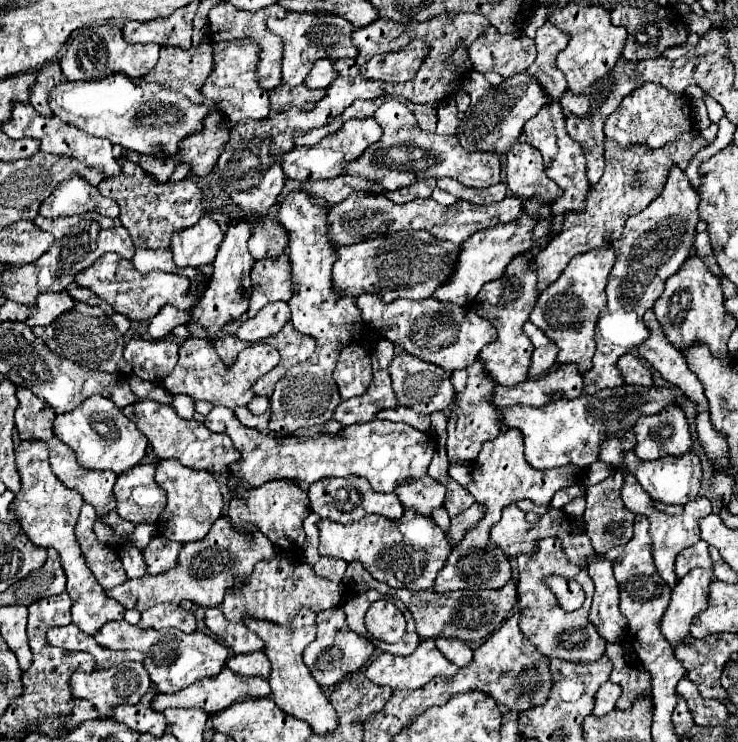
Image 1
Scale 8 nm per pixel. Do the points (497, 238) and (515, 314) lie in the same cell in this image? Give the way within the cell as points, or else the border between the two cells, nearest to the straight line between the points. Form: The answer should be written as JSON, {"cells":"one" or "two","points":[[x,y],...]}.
{"cells":"two","points":[[481,290],[486,283],[501,279],[505,275],[508,265],[513,260],[517,259],[519,256],[525,256],[525,254],[529,252]]}

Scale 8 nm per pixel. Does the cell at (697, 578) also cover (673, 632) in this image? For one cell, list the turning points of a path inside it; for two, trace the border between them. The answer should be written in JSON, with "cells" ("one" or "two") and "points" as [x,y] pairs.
{"cells":"one","points":[[687,605]]}

